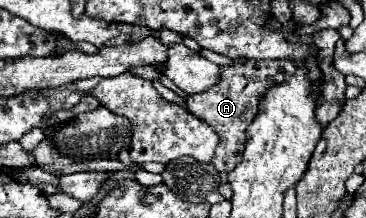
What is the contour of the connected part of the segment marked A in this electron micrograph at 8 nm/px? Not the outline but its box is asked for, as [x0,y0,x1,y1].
[184,58,296,172]

